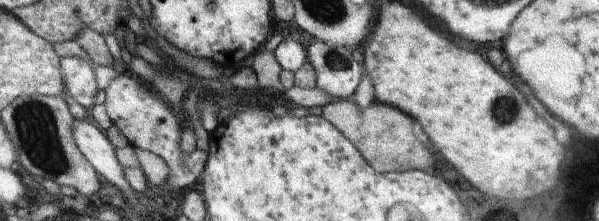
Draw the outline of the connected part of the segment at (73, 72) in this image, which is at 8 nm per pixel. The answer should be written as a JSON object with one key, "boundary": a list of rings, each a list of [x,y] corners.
{"boundary":[[[79,57],[62,58],[61,63],[67,80],[67,93],[71,93],[81,105],[92,110],[97,105],[100,90],[95,67]]]}

